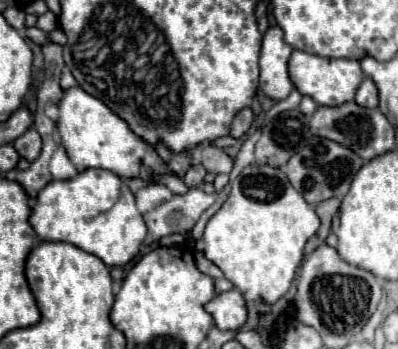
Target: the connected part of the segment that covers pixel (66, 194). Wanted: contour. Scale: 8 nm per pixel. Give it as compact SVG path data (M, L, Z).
M89 168L71 180L53 180L37 196L29 218L35 234L43 242L69 242L97 258L107 266L125 266L137 254L147 234L135 198L123 178L109 170Z

